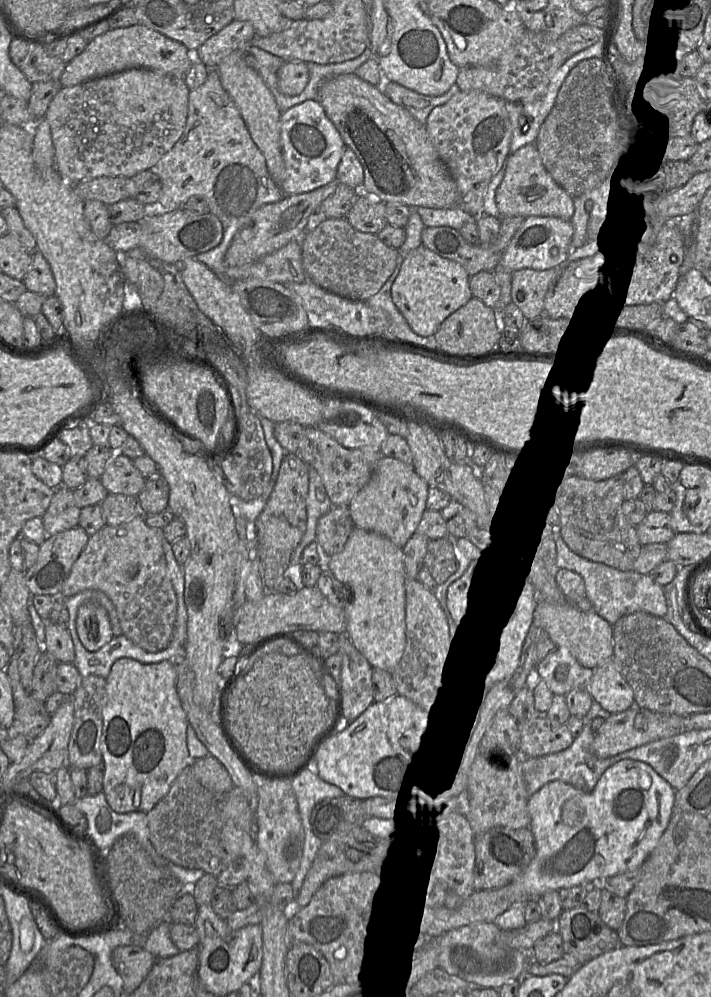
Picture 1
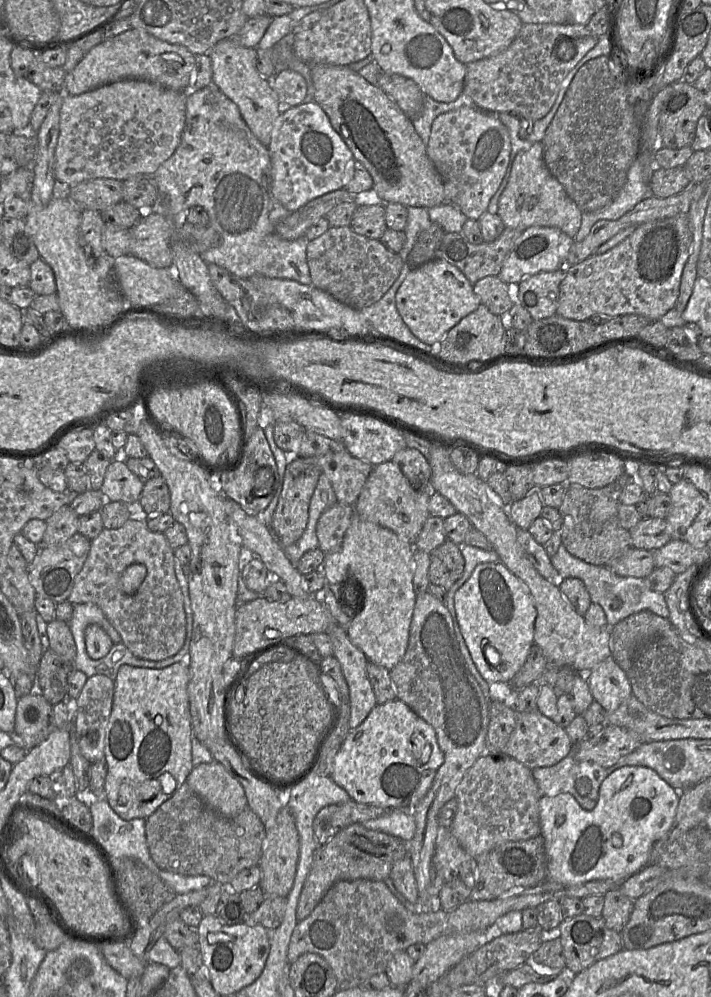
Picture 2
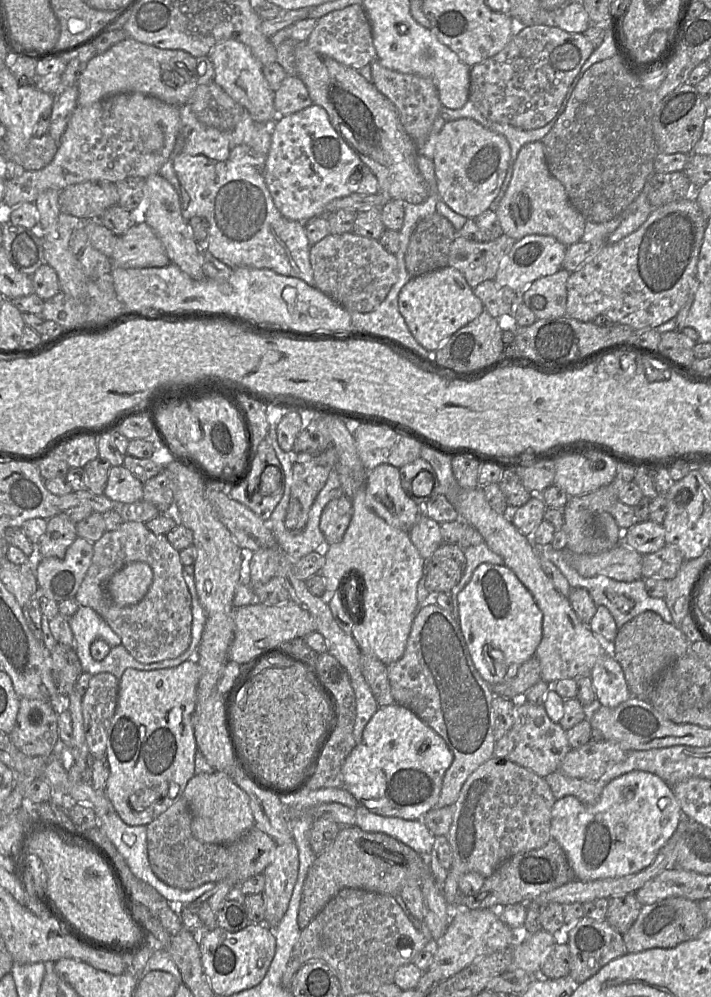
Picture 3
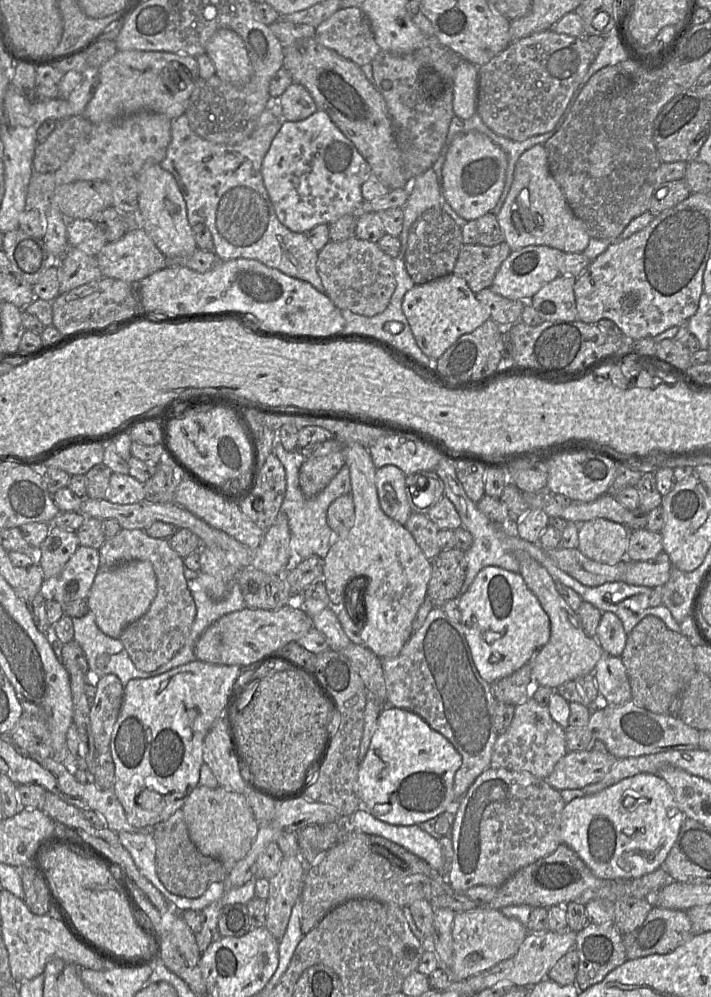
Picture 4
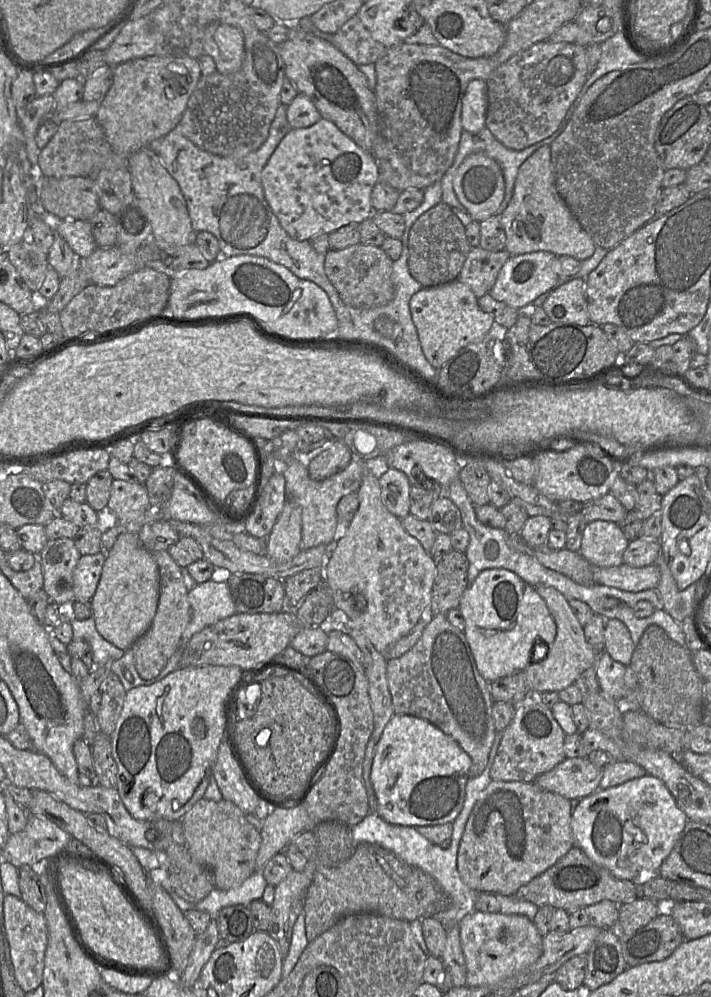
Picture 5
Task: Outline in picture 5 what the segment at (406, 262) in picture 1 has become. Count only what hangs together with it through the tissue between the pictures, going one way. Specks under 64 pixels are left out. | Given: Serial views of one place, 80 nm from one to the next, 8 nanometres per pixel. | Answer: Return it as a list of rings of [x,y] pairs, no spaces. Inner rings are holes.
[[[458,279],[447,284],[423,287],[409,301],[412,321],[428,362],[440,370],[460,349],[482,341],[498,328],[492,314],[482,311],[472,290]]]

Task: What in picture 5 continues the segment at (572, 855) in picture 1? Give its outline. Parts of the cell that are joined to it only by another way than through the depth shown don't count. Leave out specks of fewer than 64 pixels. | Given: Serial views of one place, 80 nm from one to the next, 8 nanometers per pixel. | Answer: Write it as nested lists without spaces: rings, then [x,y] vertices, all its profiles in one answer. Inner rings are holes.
[[[646,774],[639,778],[626,781],[617,786],[609,787],[604,790],[597,790],[591,795],[579,800],[574,805],[572,810],[571,829],[575,841],[575,846],[579,847],[589,859],[591,859],[594,863],[609,870],[610,873],[618,879],[631,880],[635,884],[637,884],[658,875],[662,862],[671,852],[675,842],[683,831],[687,820],[687,815],[678,807],[673,795],[671,794],[667,786],[664,784],[664,782],[657,777],[654,777],[650,774]]]

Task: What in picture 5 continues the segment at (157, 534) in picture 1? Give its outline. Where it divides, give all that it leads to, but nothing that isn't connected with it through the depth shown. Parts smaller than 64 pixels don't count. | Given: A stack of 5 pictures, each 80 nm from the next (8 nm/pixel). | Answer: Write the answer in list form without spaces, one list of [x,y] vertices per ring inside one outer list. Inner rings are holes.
[[[168,550],[150,553],[159,568],[160,594],[158,606],[150,627],[130,648],[133,652],[137,672],[145,680],[155,678],[168,663],[178,648],[182,634],[192,616],[192,609],[188,602],[189,591],[184,584],[182,568],[173,560]]]

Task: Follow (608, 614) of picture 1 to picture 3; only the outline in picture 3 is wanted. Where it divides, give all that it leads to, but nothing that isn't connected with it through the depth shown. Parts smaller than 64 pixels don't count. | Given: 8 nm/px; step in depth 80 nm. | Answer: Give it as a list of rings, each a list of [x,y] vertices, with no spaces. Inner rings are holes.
[[[538,547],[539,553],[552,562],[566,578],[572,588],[583,588],[590,594],[596,606],[603,606],[609,610],[613,616],[616,625],[621,628],[625,623],[645,611],[657,613],[665,622],[673,623],[670,611],[662,598],[652,598],[646,592],[644,579],[633,582],[621,582],[606,576],[596,576],[592,578],[584,578],[580,576],[576,570],[571,568],[564,559],[562,550],[555,550],[551,547]]]

